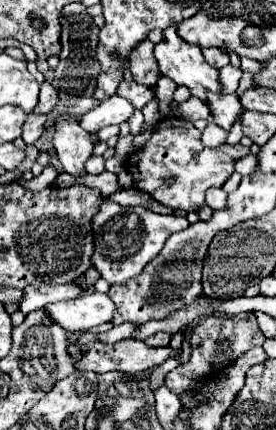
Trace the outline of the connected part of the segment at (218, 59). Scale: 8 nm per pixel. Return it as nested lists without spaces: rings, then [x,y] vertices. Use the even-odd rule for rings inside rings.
[[[202,49],[202,55],[204,55],[206,63],[210,63],[212,67],[218,67],[218,69],[222,69],[224,65],[230,63],[228,53],[224,53],[220,49]]]

